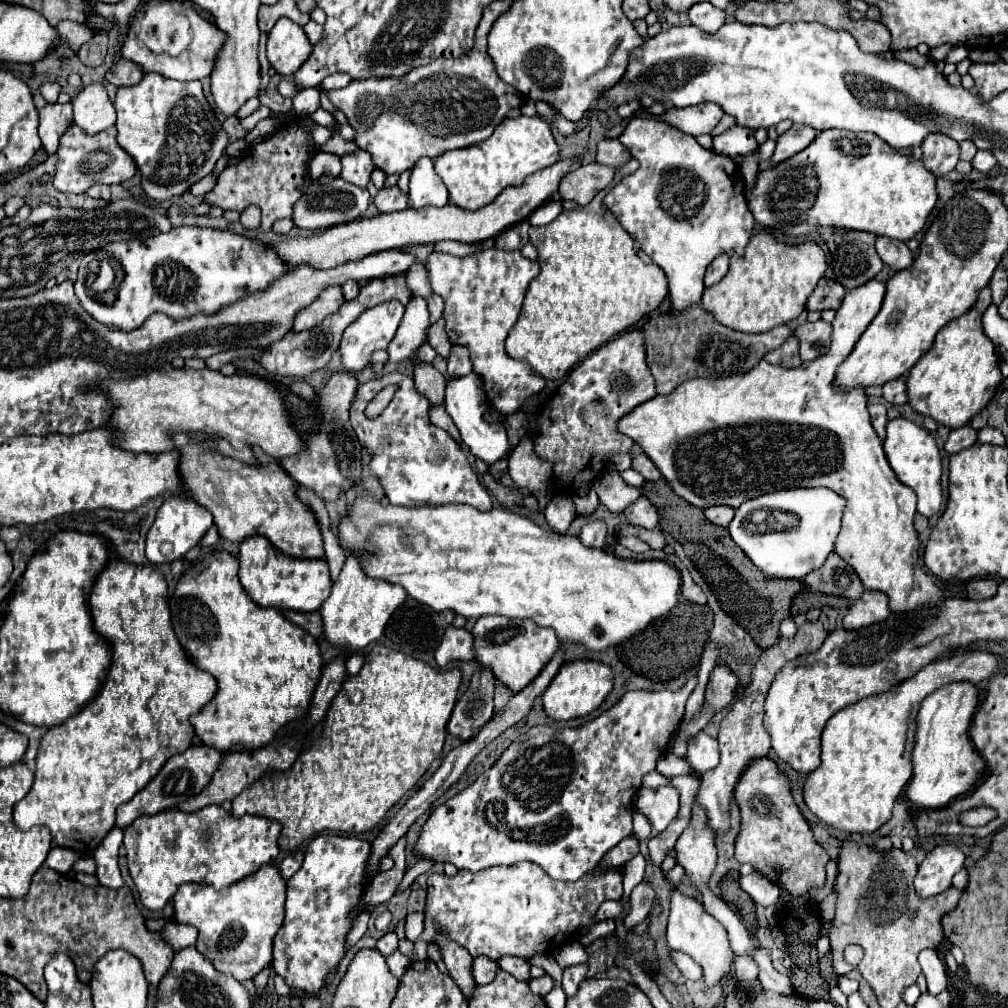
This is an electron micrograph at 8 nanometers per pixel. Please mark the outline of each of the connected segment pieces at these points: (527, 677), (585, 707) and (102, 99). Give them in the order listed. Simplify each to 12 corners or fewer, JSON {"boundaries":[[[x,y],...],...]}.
{"boundaries":[[[485,615],[473,627],[475,659],[513,693],[559,647],[533,621]],[[569,661],[543,693],[549,717],[593,713],[613,689],[599,661]],[[103,83],[73,99],[73,123],[87,133],[115,125]]]}

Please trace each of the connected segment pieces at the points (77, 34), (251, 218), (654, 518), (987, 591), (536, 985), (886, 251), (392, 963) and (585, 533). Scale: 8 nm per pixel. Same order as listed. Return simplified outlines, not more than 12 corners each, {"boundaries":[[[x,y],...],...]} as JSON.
{"boundaries":[[[61,21],[57,30],[74,52],[93,36],[92,29]],[[257,207],[241,213],[241,223],[247,229],[259,229],[261,213]],[[647,497],[623,511],[631,525],[655,529],[659,515]],[[973,579],[967,595],[973,601],[989,599],[997,593],[995,579]],[[549,975],[529,979],[535,995],[545,997],[553,989]],[[877,237],[875,249],[885,265],[901,271],[913,263],[903,241]],[[401,951],[389,955],[385,961],[397,979],[409,967]],[[597,519],[587,521],[579,535],[591,549],[603,549],[607,527]]]}

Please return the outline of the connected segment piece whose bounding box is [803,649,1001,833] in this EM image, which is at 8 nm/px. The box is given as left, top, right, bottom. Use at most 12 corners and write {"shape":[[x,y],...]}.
{"shape":[[997,657],[929,663],[827,721],[807,807],[841,831],[891,819],[921,699]]}

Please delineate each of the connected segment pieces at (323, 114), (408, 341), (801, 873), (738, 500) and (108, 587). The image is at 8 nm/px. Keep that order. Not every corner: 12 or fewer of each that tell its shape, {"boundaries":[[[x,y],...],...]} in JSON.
{"boundaries":[[[321,107],[308,115],[318,125],[336,127],[335,118]],[[413,297],[387,347],[397,363],[425,343],[429,313]],[[769,757],[733,797],[735,859],[795,897],[821,887],[829,855]],[[827,355],[687,379],[621,417],[699,509],[777,489],[847,499],[833,551],[891,611],[939,605],[917,499]],[[121,557],[89,595],[101,691],[41,737],[13,811],[93,853],[217,691],[167,581]]]}

